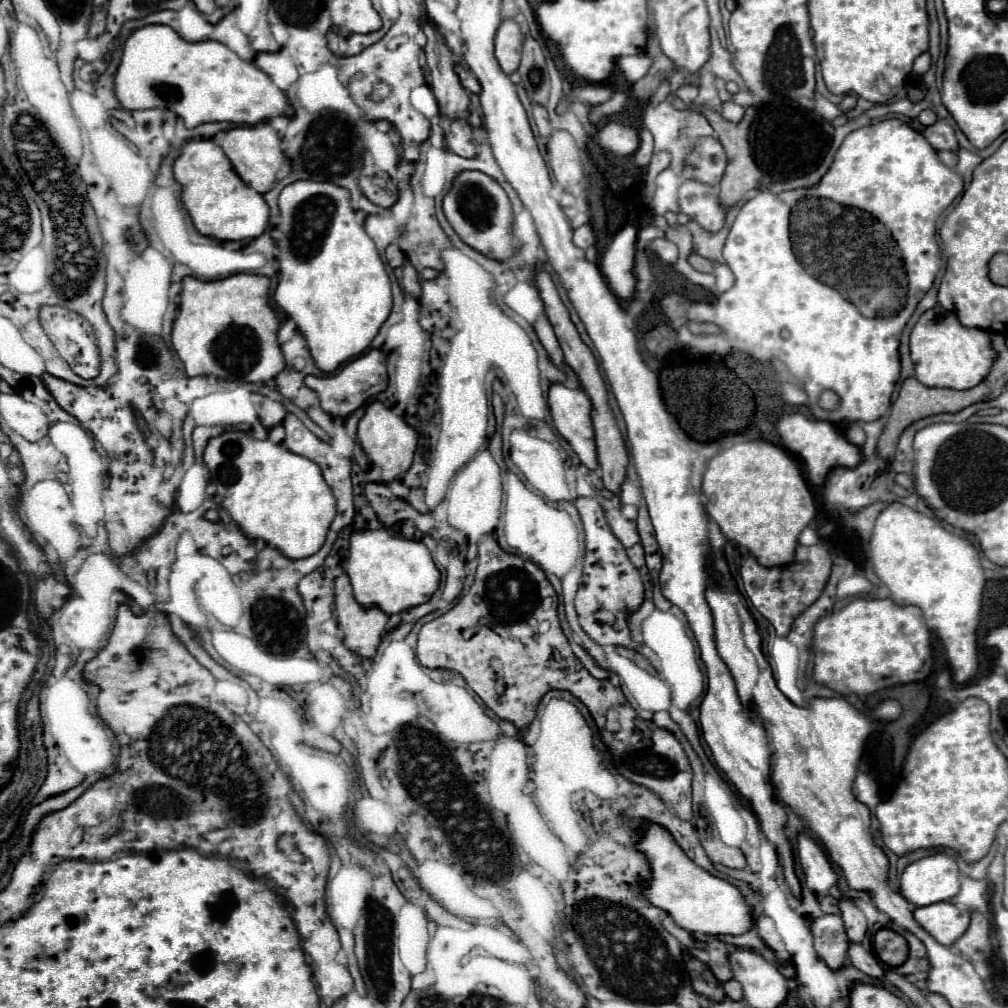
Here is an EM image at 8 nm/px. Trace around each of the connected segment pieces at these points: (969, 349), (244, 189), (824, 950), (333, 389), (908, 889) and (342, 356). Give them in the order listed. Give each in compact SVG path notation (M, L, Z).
M933 306L921 314L911 332L911 358L915 362L915 378L929 388L969 390L977 386L989 372L995 352L989 346L989 332L967 328L959 318L943 306Z
M191 140L181 148L179 158L173 162L173 174L181 186L181 202L189 212L199 234L235 242L257 238L265 232L269 220L269 206L263 194L255 192L243 180L239 180L225 152L213 140Z
M825 914L815 918L811 924L811 932L815 938L817 956L831 970L839 970L849 964L849 958L847 958L849 938L845 932L843 918L839 914Z
M369 350L361 358L349 362L341 372L333 376L307 376L305 386L317 392L321 408L331 416L349 416L357 408L361 408L369 398L383 392L387 388L387 368L385 368L385 352Z
M931 854L909 864L901 876L901 894L915 906L929 906L959 892L959 870L951 856Z
M297 180L279 196L281 222L271 230L279 260L279 286L273 300L297 324L321 372L335 372L345 360L363 354L391 312L391 284L373 240L355 220L349 190L335 184Z

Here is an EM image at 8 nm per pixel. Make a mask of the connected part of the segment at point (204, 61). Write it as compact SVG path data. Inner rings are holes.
M149 24L129 34L113 84L125 110L171 110L183 118L187 128L205 122L257 124L287 110L285 92L253 62L241 60L221 42L187 42L165 24Z

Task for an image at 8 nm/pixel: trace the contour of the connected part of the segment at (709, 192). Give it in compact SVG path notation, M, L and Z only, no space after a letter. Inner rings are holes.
M687 180L679 188L679 212L687 214L705 232L715 234L725 224L725 212L719 206L717 190L713 186Z

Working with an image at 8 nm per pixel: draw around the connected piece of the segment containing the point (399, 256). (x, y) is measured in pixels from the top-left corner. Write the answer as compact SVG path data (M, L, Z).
M391 244L391 246L385 250L385 258L387 258L387 262L389 262L391 268L403 266L403 262L405 262L405 254L403 254L401 248L395 246L395 244Z

